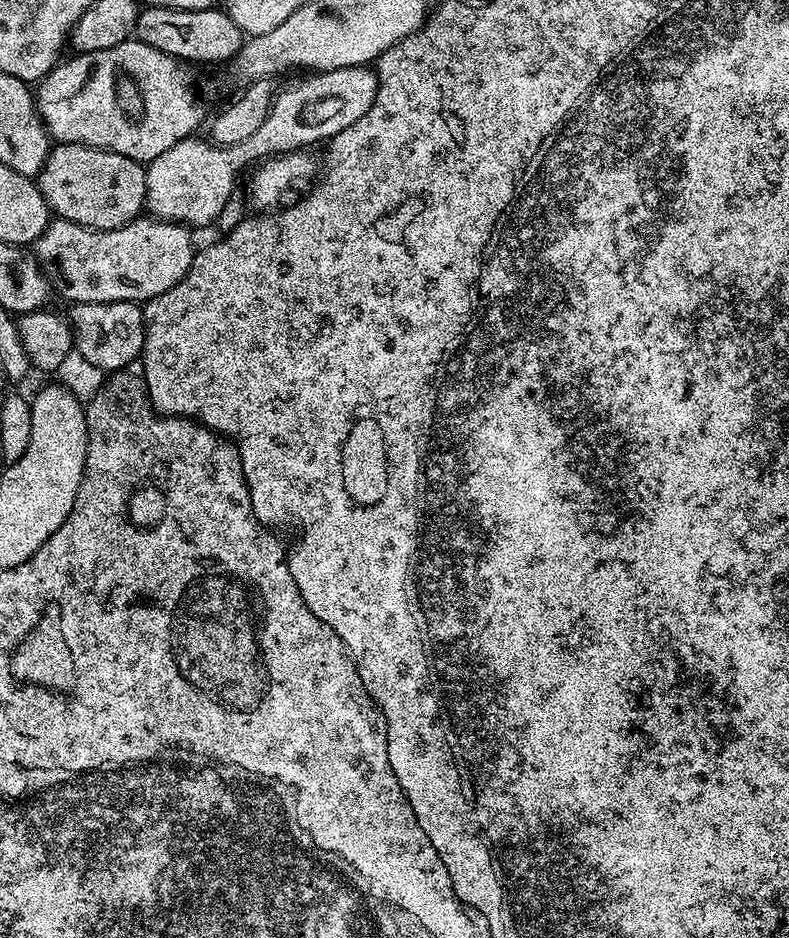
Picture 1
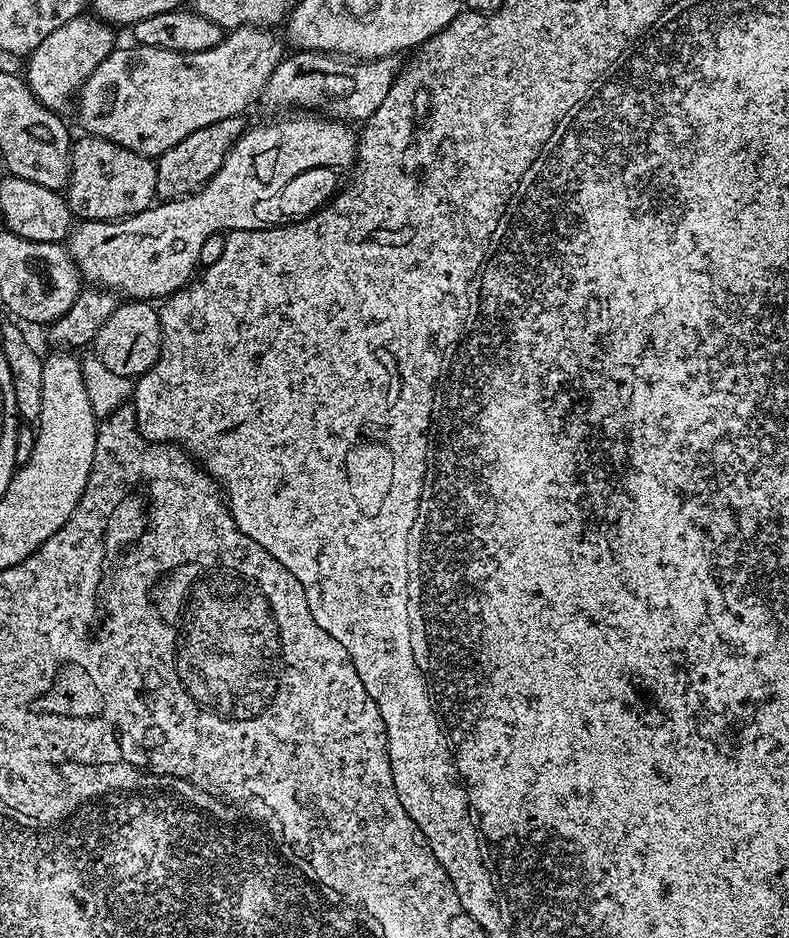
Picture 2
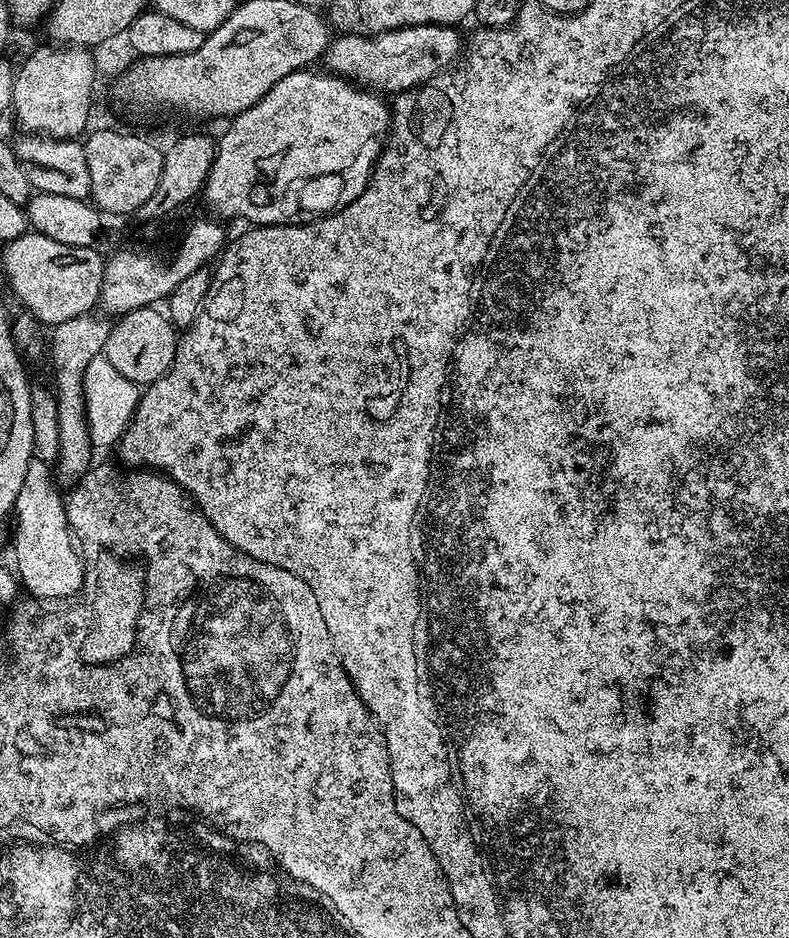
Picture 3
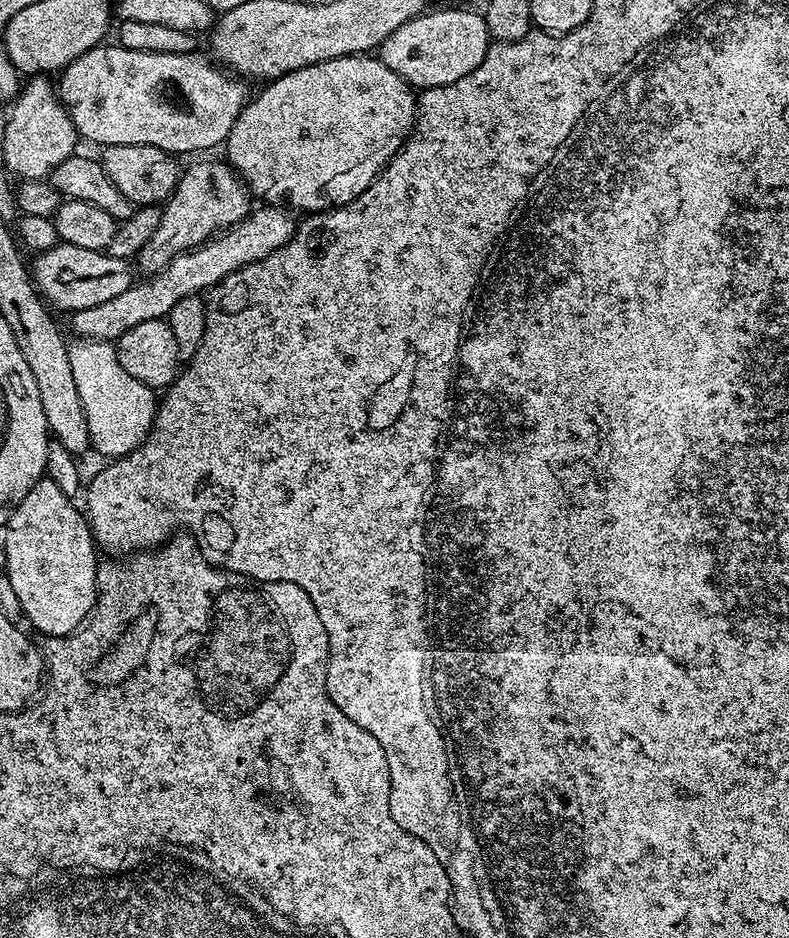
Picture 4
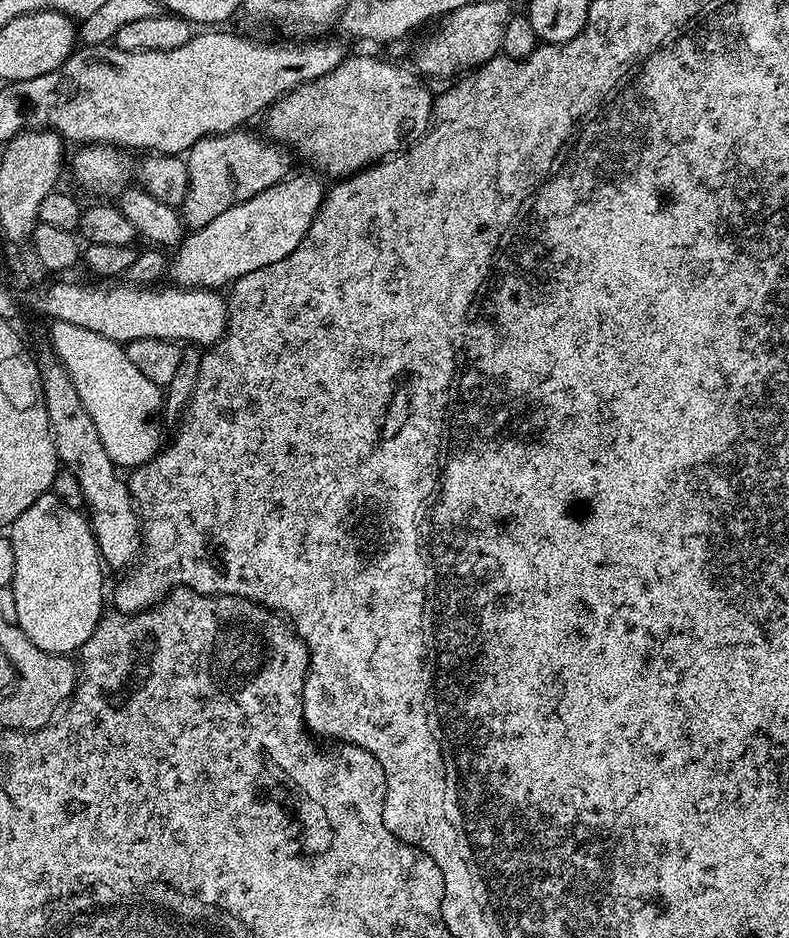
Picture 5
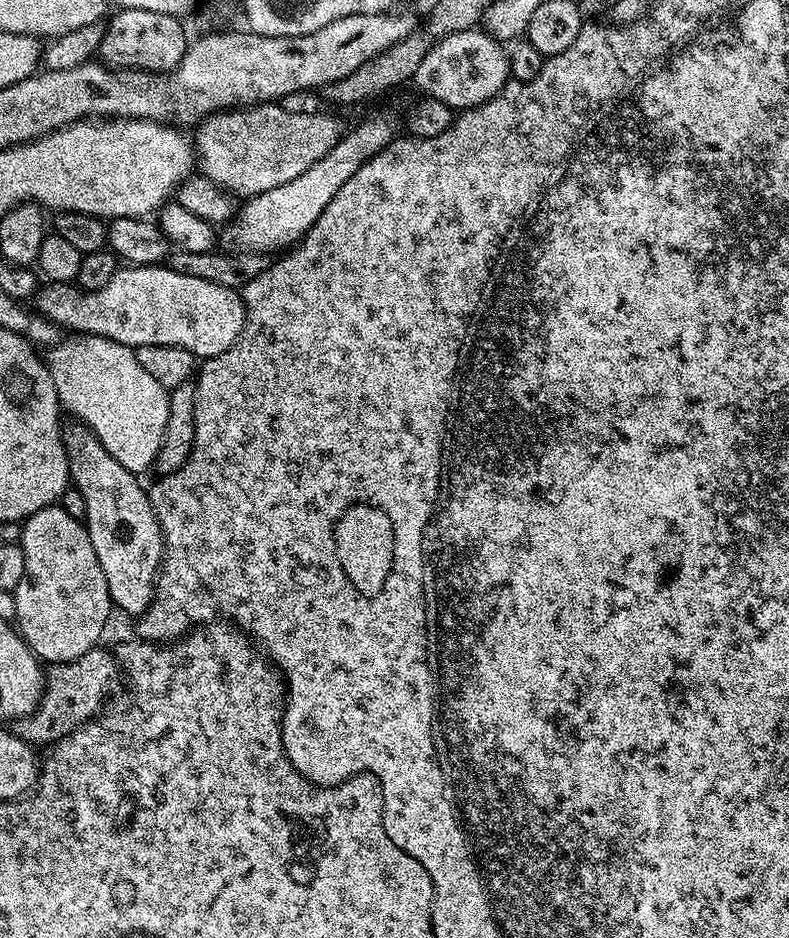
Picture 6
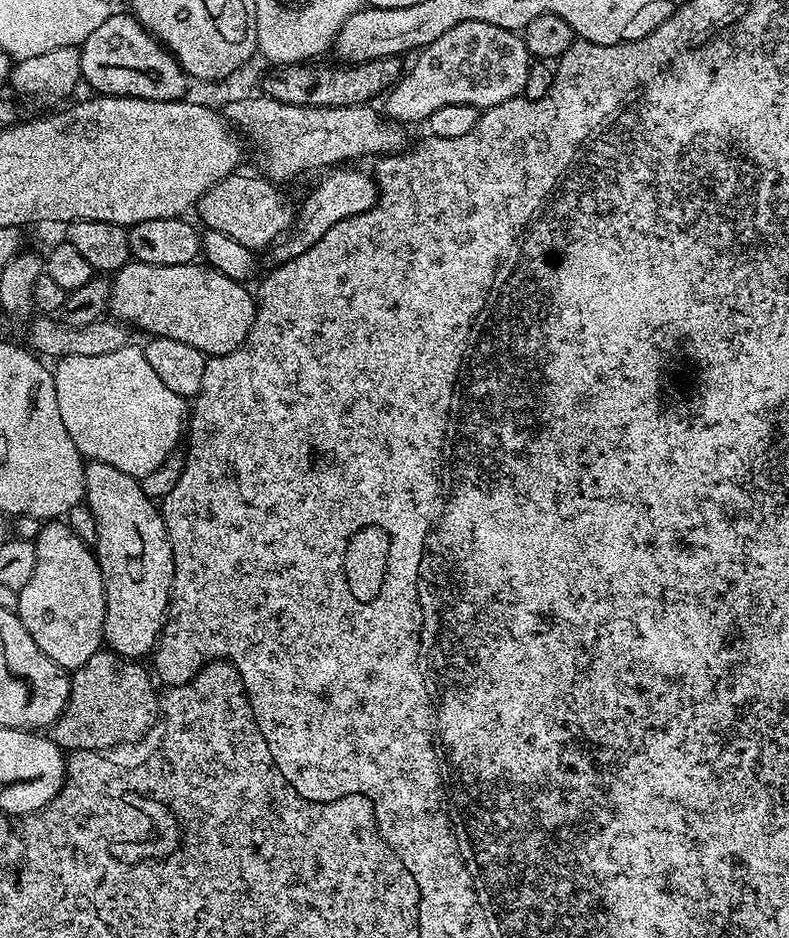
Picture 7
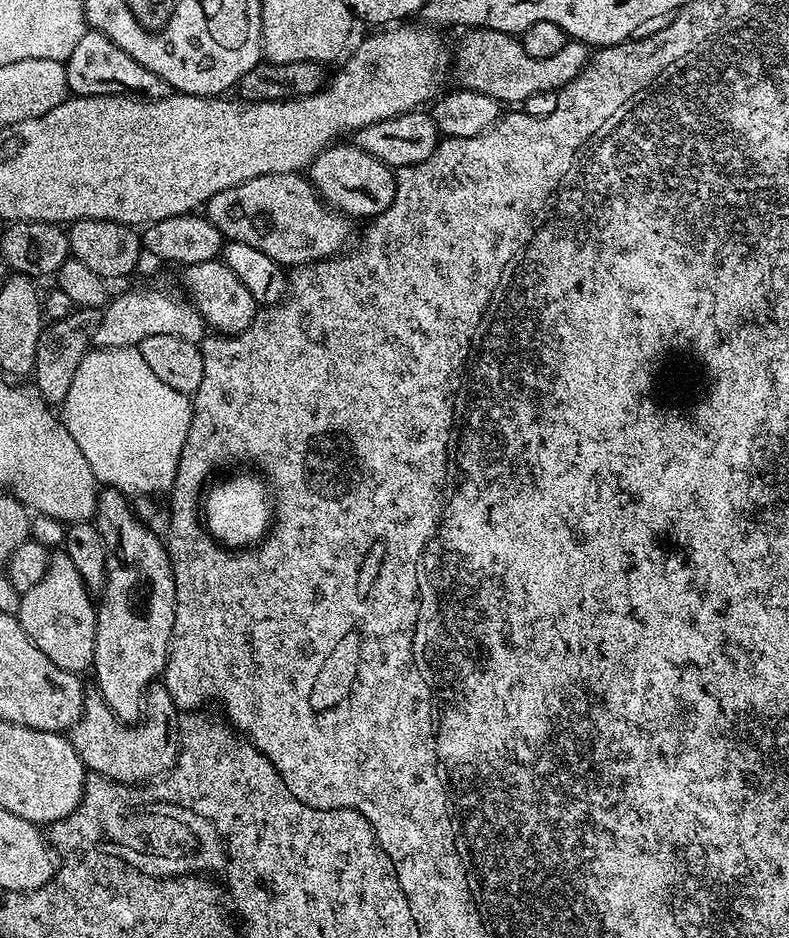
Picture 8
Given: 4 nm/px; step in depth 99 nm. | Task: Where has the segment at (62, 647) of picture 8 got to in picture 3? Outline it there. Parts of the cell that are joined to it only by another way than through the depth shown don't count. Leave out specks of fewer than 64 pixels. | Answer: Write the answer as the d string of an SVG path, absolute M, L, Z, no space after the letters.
M33 457L27 464L26 479L18 492L13 508L16 524L14 526L14 568L23 589L35 599L64 598L79 593L84 584L83 557L77 552L74 537L68 524L67 505L60 496L51 476L51 467L41 459Z

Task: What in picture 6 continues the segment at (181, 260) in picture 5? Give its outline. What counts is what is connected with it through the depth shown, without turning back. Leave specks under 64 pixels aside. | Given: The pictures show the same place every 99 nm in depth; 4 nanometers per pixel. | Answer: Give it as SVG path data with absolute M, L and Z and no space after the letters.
M376 112L362 121L357 128L343 133L340 141L326 154L326 158L318 158L310 170L298 174L291 182L283 186L274 186L274 190L266 190L257 196L249 196L239 205L238 211L231 221L223 225L218 240L225 249L238 252L275 253L275 248L288 250L303 240L305 234L318 222L322 210L330 206L330 198L342 190L345 182L364 165L374 154L378 154L397 139L402 120L392 112Z

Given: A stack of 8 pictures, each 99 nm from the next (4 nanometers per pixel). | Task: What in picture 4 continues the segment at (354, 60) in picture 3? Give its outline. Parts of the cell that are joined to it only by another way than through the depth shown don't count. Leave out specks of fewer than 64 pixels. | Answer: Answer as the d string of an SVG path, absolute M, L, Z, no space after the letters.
M468 8L425 10L380 43L378 58L413 89L437 88L466 78L486 58L490 37L483 15Z

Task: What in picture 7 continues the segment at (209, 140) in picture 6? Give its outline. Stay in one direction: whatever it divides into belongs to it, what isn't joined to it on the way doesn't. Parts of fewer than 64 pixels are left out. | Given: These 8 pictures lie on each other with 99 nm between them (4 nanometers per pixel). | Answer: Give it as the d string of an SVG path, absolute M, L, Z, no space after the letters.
M263 94L232 100L222 115L237 133L249 136L260 151L263 175L273 182L292 180L304 171L328 170L345 162L360 162L363 156L395 156L409 147L409 129L398 120L389 120L368 104L307 108L283 104Z

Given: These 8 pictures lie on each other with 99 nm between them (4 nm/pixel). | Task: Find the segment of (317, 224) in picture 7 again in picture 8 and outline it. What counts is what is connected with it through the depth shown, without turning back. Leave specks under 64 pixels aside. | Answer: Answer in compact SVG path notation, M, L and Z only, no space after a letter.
M333 142L314 157L306 169L312 187L329 208L349 217L380 216L394 202L396 174L388 165L378 162L374 154L366 154L355 142Z

